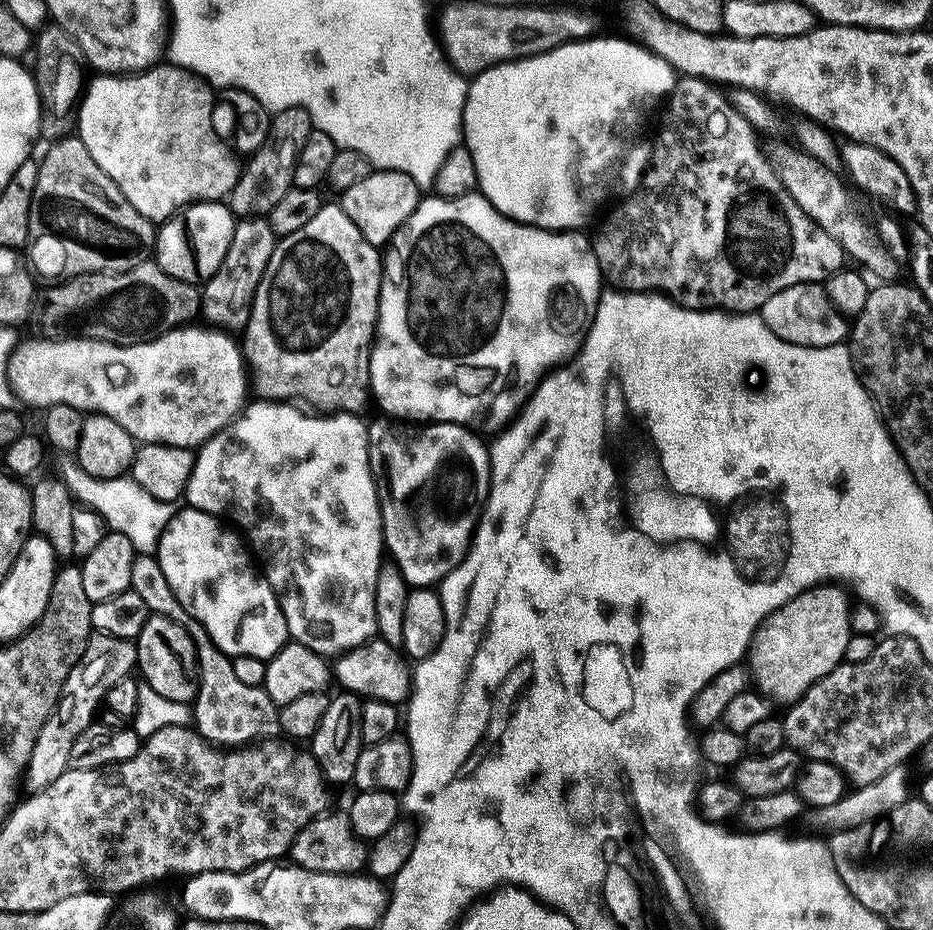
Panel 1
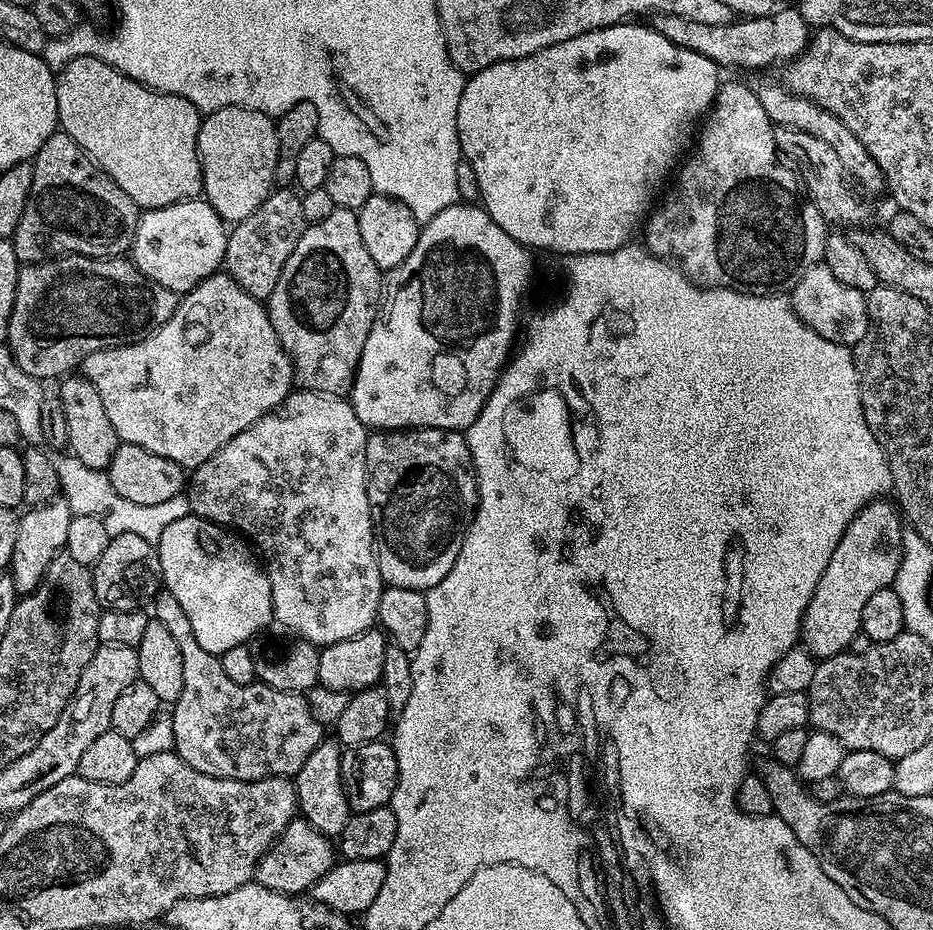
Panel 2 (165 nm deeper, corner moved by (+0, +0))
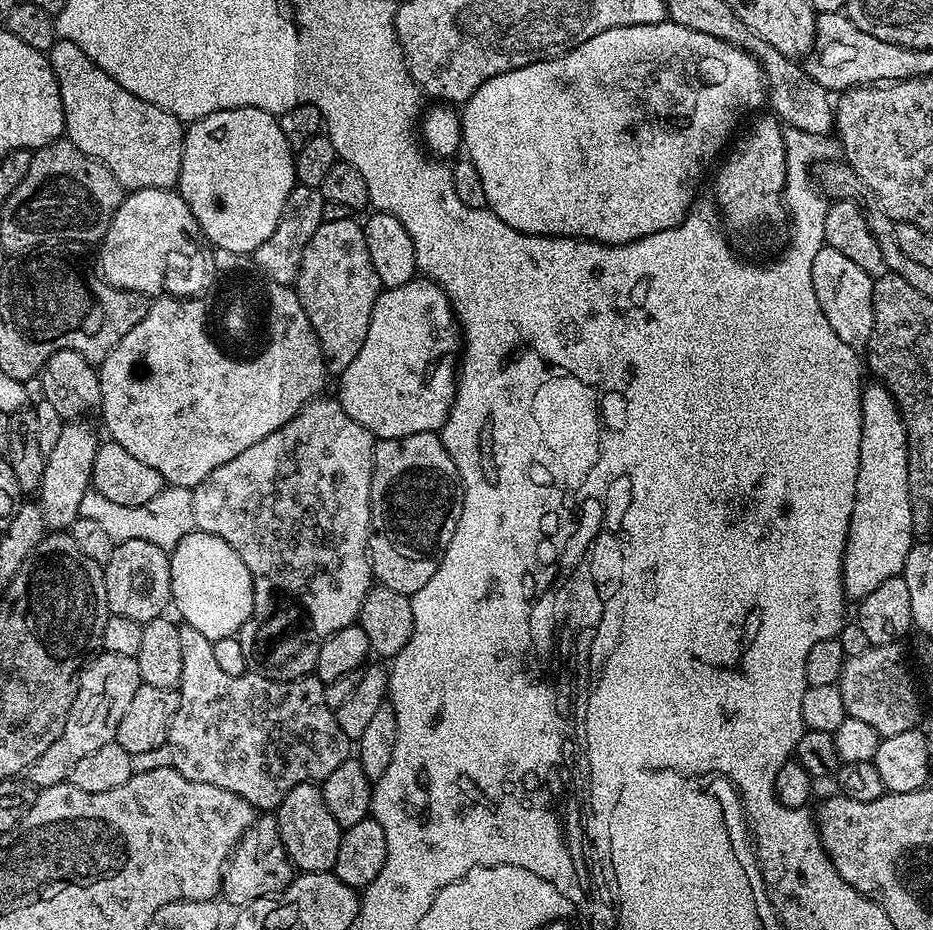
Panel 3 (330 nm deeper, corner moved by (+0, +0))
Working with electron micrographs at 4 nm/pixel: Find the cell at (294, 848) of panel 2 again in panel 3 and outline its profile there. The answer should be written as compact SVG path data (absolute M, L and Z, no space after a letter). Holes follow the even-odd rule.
M260 814L246 830L246 834L242 834L238 846L224 867L222 896L235 906L243 906L258 898L282 892L293 878L294 865L288 858L288 851L284 849L280 831L276 829L275 815Z

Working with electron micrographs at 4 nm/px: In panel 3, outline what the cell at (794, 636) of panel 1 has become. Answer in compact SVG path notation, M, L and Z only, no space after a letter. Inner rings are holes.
M879 382L865 383L860 393L860 417L862 418L862 442L860 443L860 461L858 462L858 474L856 475L856 493L854 494L854 510L850 514L850 526L848 527L848 541L844 547L844 561L842 562L842 578L844 579L844 595L849 601L859 602L871 594L875 588L882 586L886 578L894 578L901 575L906 566L906 558L910 554L914 543L914 529L912 527L912 507L910 506L910 490L908 489L908 435L904 429L904 423L900 417L898 406L894 398Z

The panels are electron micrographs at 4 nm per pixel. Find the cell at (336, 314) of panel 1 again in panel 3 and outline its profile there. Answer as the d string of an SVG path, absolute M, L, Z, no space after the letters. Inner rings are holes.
M354 220L324 222L314 230L314 238L310 238L302 254L294 285L332 374L344 372L358 358L358 350L366 342L366 330L370 330L374 302L382 291L378 274L374 274L374 262L370 262L370 250L366 250L364 229Z

